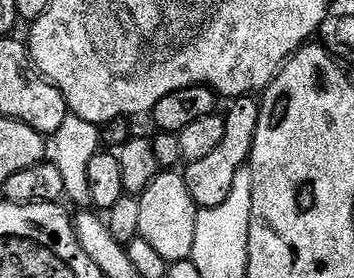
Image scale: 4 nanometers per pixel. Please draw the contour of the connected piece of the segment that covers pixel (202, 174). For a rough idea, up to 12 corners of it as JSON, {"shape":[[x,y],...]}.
{"shape":[[232,99],[223,140],[184,167],[191,200],[219,208],[246,169],[261,111]]}

